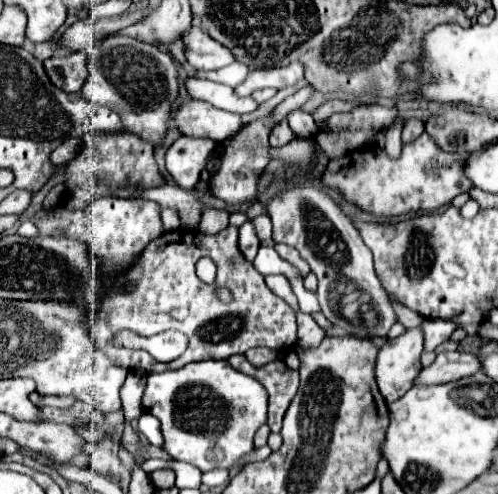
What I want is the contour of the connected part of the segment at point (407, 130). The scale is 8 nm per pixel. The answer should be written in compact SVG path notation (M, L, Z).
M411 119L411 121L407 121L405 125L403 125L403 131L401 131L401 139L403 139L403 143L409 143L409 141L415 141L421 133L425 131L425 127L423 127L423 121L419 121L419 119Z

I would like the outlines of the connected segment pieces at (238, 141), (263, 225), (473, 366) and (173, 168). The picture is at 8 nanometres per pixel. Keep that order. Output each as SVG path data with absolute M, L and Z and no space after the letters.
M265 117L263 121L253 121L251 125L241 129L237 137L233 137L233 141L225 143L223 155L221 155L221 169L213 175L211 193L215 197L223 199L229 205L239 205L247 199L255 199L259 175L271 161L269 157L269 133L271 133L269 119L271 117Z
M259 215L253 219L253 225L255 225L255 231L257 231L257 237L261 241L267 241L271 239L271 221L267 215Z
M443 351L437 355L437 359L429 365L429 367L423 367L421 373L417 375L417 381L415 385L441 385L441 383L451 383L451 381L459 381L463 377L469 377L473 373L481 371L481 361L471 355L471 353L459 353L459 351Z
M179 137L165 153L167 171L181 187L193 187L199 181L209 157L213 157L215 143L203 137Z

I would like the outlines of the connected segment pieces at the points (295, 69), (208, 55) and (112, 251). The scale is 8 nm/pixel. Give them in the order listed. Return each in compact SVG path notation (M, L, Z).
M289 63L285 67L281 65L281 67L273 67L273 69L255 69L249 73L247 81L243 81L241 85L235 87L235 93L245 97L245 95L251 95L253 91L263 89L263 87L283 89L283 87L295 85L299 79L303 79L301 63Z
M191 25L187 31L183 31L181 41L185 47L187 63L195 69L213 71L213 69L221 69L221 67L235 61L235 57L229 49L225 49L221 43L213 41L197 25Z
M103 197L93 201L81 211L49 209L47 217L37 219L37 227L43 235L51 235L55 229L63 229L65 237L85 241L93 247L93 253L99 255L105 269L105 277L113 279L119 271L127 269L143 251L143 247L163 233L159 205L145 199L121 199L121 197Z

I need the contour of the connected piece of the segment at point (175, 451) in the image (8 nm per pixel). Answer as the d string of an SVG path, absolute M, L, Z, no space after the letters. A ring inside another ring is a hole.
M217 359L193 361L177 371L151 373L147 377L141 405L145 411L153 413L161 421L161 431L165 437L163 449L171 455L171 459L191 463L201 471L211 471L219 467L233 469L235 465L239 465L237 461L253 449L253 435L267 421L267 397L265 389L259 387L259 381L233 369L229 361Z

